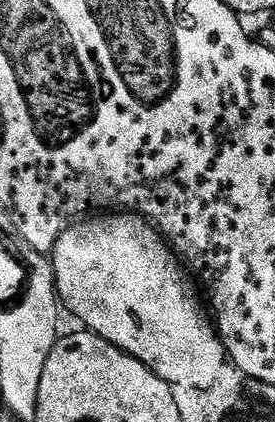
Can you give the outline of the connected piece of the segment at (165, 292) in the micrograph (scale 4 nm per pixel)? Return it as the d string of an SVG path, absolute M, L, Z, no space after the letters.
M109 211L104 215L89 215L70 224L57 236L51 264L60 304L64 308L66 305L85 324L82 326L88 332L97 333L124 353L139 359L171 386L183 384L208 388L219 377L218 372L227 363L227 354L214 318L202 294L201 297L197 294L198 286L186 266L169 242L140 213Z

